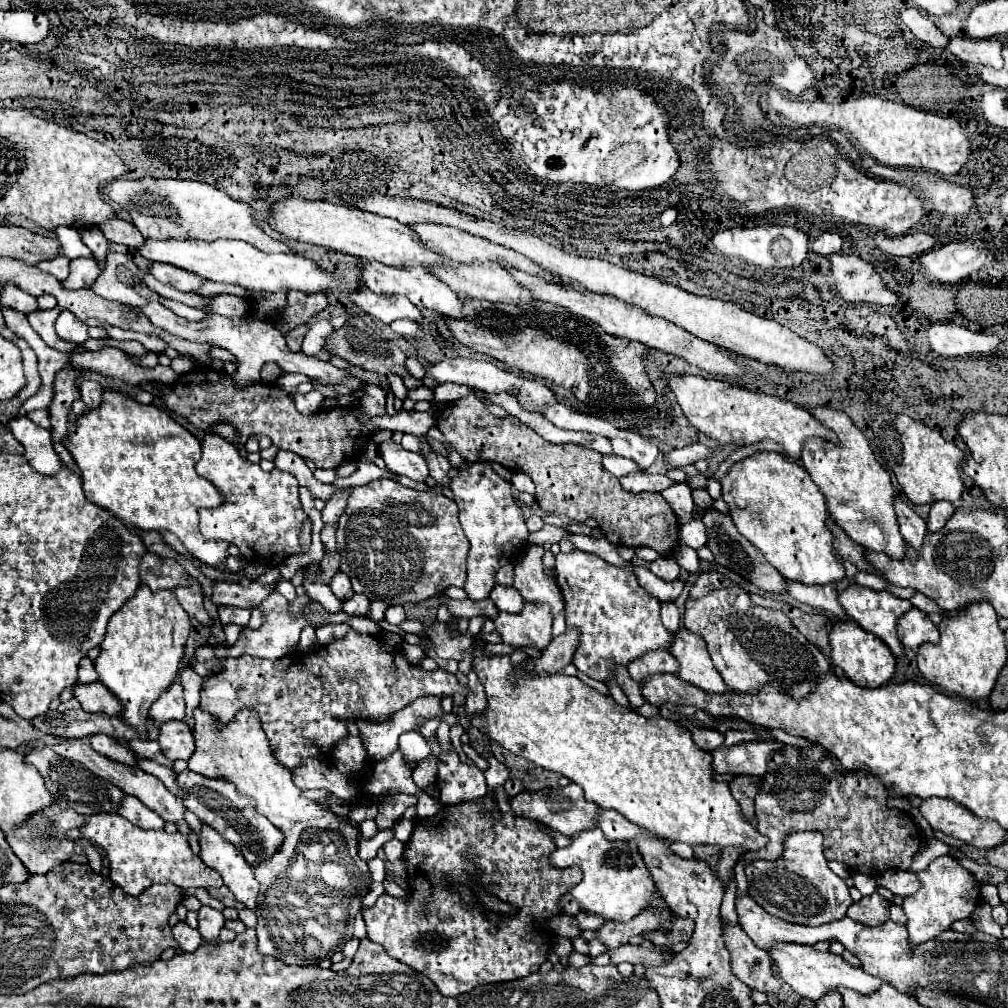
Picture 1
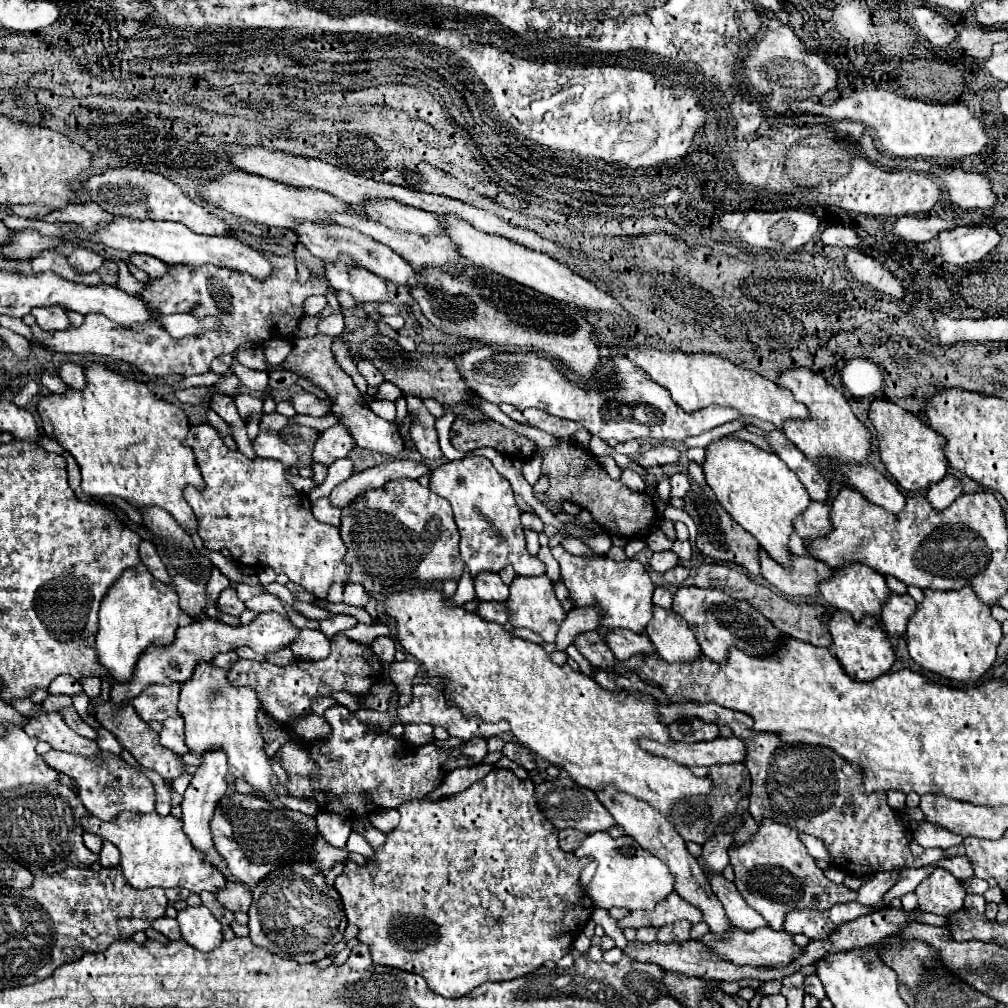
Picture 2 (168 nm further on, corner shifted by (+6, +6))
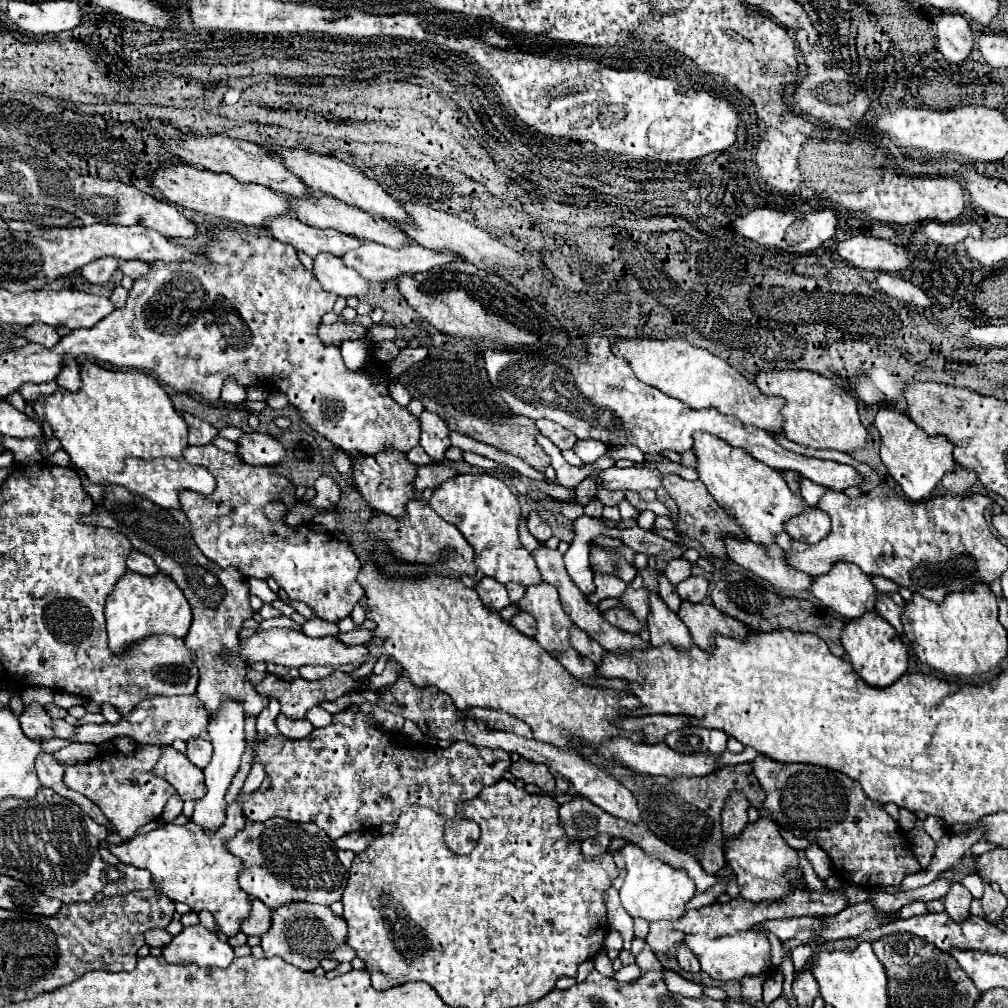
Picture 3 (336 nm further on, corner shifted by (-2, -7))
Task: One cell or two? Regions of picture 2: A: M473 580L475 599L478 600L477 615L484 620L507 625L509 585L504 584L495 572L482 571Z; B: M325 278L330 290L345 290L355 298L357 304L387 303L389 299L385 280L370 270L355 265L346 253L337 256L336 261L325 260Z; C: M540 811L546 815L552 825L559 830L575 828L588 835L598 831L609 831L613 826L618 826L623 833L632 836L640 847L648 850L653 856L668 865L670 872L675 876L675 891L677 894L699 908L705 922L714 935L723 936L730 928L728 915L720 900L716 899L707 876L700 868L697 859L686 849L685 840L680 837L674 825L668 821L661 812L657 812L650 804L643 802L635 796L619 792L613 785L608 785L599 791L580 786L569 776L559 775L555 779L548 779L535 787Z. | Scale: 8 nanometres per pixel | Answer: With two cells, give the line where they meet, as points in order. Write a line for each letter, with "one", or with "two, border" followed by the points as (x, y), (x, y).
A: two, border (478, 601), (492, 600), (506, 601)
B: one
C: two, border (595, 791), (595, 798), (612, 816), (617, 825)

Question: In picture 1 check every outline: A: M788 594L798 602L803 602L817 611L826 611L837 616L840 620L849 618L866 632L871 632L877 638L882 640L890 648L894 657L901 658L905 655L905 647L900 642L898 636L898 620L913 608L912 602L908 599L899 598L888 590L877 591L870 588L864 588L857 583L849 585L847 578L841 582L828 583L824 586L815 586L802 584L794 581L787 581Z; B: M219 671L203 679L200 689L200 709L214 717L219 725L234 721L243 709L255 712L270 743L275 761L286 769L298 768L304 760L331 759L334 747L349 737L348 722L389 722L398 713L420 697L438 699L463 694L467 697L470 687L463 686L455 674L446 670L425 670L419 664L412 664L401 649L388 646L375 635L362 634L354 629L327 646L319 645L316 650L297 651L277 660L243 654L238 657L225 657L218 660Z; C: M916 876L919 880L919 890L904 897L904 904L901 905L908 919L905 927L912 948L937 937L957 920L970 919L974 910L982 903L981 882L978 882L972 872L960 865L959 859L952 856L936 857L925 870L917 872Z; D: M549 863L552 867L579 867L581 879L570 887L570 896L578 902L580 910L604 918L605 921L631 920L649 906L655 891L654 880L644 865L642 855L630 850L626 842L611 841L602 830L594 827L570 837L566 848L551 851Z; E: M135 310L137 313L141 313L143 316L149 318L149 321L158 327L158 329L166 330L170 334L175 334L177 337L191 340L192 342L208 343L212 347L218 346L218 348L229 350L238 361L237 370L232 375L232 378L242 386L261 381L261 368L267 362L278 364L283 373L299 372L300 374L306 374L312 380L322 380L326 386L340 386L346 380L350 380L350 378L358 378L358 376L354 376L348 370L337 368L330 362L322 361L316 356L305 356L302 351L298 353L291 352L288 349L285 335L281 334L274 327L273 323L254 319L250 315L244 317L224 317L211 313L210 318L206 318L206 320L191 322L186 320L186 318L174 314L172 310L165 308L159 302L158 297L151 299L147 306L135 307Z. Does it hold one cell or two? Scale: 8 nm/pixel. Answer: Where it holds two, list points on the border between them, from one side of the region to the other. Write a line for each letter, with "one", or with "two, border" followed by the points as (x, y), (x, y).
A: two, border (848, 584), (837, 596), (837, 600), (847, 617)
B: one
C: one
D: one
E: one

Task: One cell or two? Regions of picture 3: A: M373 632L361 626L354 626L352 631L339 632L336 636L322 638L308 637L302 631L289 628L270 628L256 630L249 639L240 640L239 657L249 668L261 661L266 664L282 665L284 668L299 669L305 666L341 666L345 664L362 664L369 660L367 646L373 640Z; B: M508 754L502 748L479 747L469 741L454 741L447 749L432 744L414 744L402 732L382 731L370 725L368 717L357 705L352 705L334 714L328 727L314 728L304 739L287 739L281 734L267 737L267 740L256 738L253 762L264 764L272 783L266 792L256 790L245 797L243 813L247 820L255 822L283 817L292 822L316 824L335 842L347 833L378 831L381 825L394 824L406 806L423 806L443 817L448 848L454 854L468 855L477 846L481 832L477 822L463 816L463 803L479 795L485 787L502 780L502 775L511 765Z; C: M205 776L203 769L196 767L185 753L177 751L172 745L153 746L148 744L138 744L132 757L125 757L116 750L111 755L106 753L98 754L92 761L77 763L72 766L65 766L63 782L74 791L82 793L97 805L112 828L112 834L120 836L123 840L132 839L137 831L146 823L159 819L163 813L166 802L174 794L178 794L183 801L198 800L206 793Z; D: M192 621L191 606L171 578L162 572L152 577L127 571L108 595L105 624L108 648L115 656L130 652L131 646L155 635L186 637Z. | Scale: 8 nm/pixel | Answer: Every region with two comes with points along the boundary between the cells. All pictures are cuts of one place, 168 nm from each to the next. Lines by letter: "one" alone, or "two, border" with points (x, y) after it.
A: two, border (334, 636), (347, 645), (363, 644), (366, 646)
B: one
C: two, border (157, 747), (160, 749), (160, 753), (152, 770), (163, 778), (175, 793)
D: one

